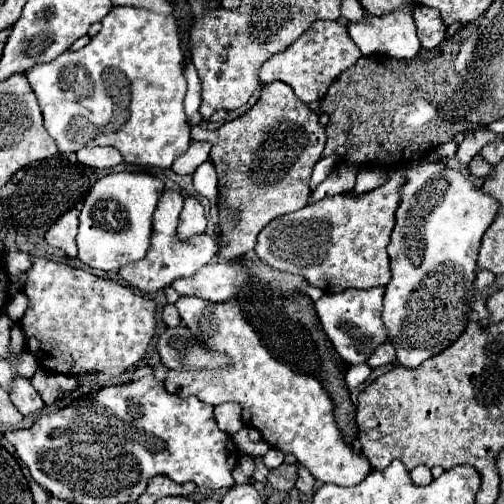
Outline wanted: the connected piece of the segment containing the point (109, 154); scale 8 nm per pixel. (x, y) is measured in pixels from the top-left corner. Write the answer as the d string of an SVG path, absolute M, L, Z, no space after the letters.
M83 148L77 152L77 160L91 168L113 168L123 162L123 156L115 148Z

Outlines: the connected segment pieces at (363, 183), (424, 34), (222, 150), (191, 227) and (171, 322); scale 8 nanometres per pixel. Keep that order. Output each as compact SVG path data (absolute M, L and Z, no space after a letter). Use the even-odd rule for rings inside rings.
M361 170L357 174L357 184L353 188L355 194L363 194L363 192L371 192L377 186L381 186L387 180L387 172L385 170Z
M415 6L415 24L417 24L417 34L421 40L421 46L427 50L433 50L439 42L443 42L447 26L441 20L441 14L435 8L427 6Z
M283 82L267 84L259 102L249 112L223 124L215 132L193 126L191 138L213 140L211 162L217 168L219 196L223 198L219 226L225 234L221 248L221 258L225 260L251 254L263 226L281 214L307 206L311 194L309 178L313 166L321 160L327 140L319 116L295 96L291 86ZM231 214L239 220L231 220Z
M185 198L185 206L181 210L179 226L177 226L177 236L181 240L189 240L197 234L203 234L207 226L207 220L203 216L203 206L195 198Z
M167 304L167 306L163 308L163 322L165 322L167 326L179 326L179 324L181 324L181 318L179 318L179 312L177 312L175 304Z

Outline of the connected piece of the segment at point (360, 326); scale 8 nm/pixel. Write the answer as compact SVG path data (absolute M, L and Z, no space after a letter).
M383 288L369 290L345 290L337 294L325 294L315 302L319 322L333 342L335 350L347 364L363 364L373 354L373 350L387 342L387 330L381 320L383 310Z

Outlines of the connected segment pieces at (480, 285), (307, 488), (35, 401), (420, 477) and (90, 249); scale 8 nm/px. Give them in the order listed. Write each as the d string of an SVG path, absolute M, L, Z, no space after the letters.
M479 270L477 272L477 280L475 280L475 288L477 290L491 290L493 288L493 280L495 280L495 274L491 274L487 270Z
M299 464L299 476L297 476L297 484L295 488L307 496L311 496L315 492L315 478L309 474L309 470L305 470L301 464Z
M15 378L13 380L13 390L11 390L11 400L15 402L17 410L23 416L31 416L45 408L45 402L37 394L37 390L31 386L31 380L27 378Z
M417 466L417 468L413 468L413 470L411 470L411 478L413 478L413 482L415 482L417 486L425 486L425 484L429 484L429 482L433 480L431 470L429 470L427 466Z
M119 172L119 174L107 174L97 180L93 190L83 202L83 210L79 214L79 234L77 234L77 246L79 246L79 260L87 264L89 268L117 272L129 262L139 262L145 258L153 234L153 212L155 206L163 194L163 182L149 174L131 174L131 172Z

